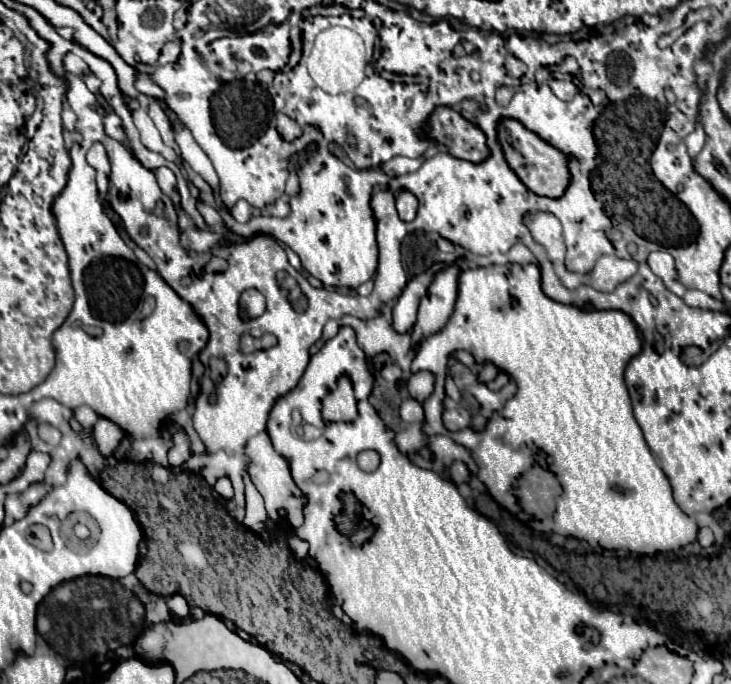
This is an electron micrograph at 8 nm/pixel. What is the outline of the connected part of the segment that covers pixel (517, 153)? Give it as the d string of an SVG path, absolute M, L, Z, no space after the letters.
M499 119L497 123L497 139L503 147L505 159L509 167L515 171L515 175L525 183L527 189L531 189L537 195L545 197L561 197L569 185L569 167L567 157L539 139L533 131L529 131L521 121L517 119Z

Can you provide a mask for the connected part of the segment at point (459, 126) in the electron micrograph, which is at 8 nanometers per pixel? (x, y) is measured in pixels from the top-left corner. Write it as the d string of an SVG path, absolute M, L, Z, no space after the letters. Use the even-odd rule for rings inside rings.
M437 107L429 115L425 135L459 159L479 163L489 155L483 131L451 107Z

